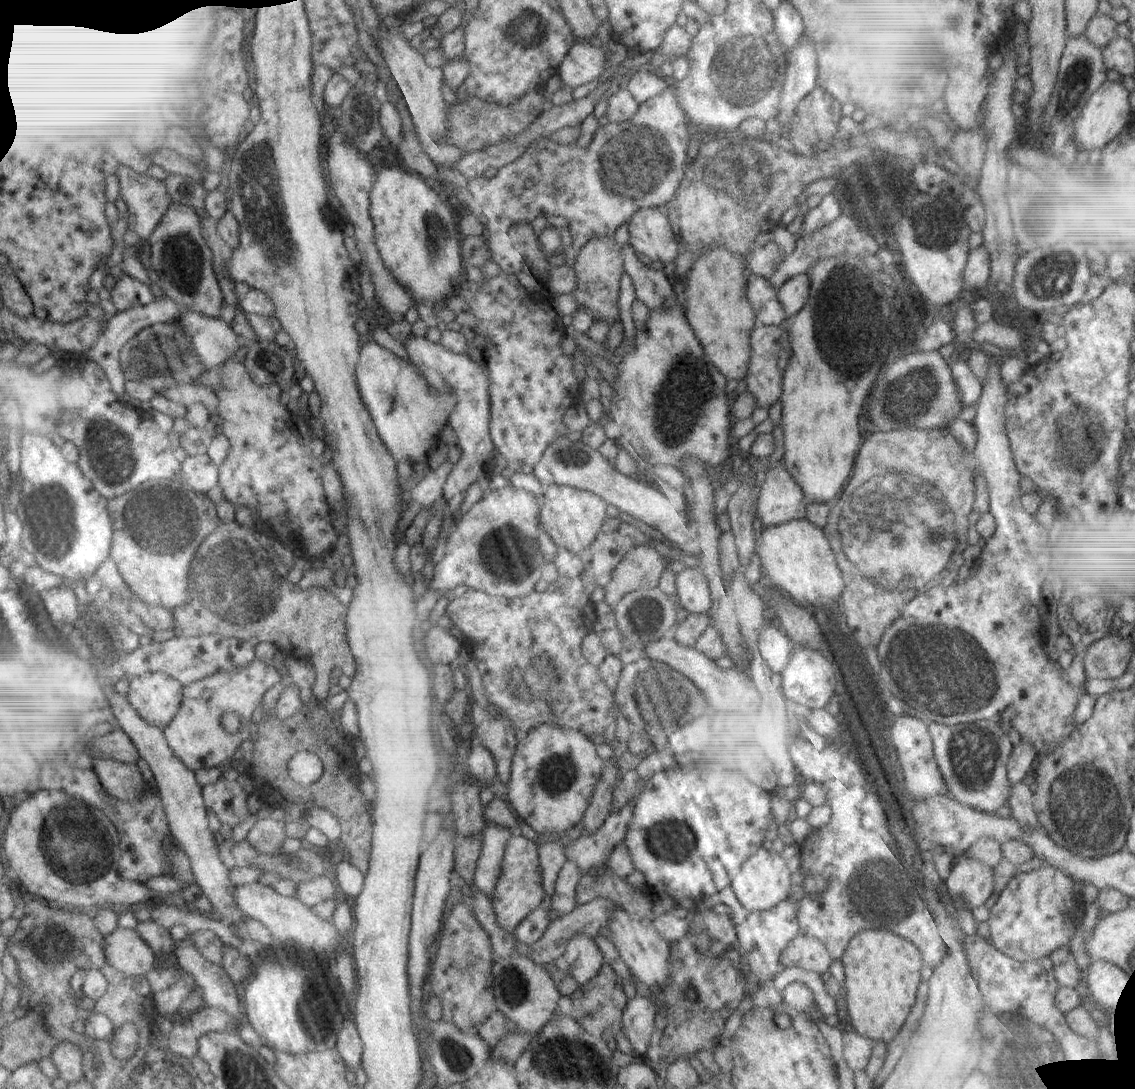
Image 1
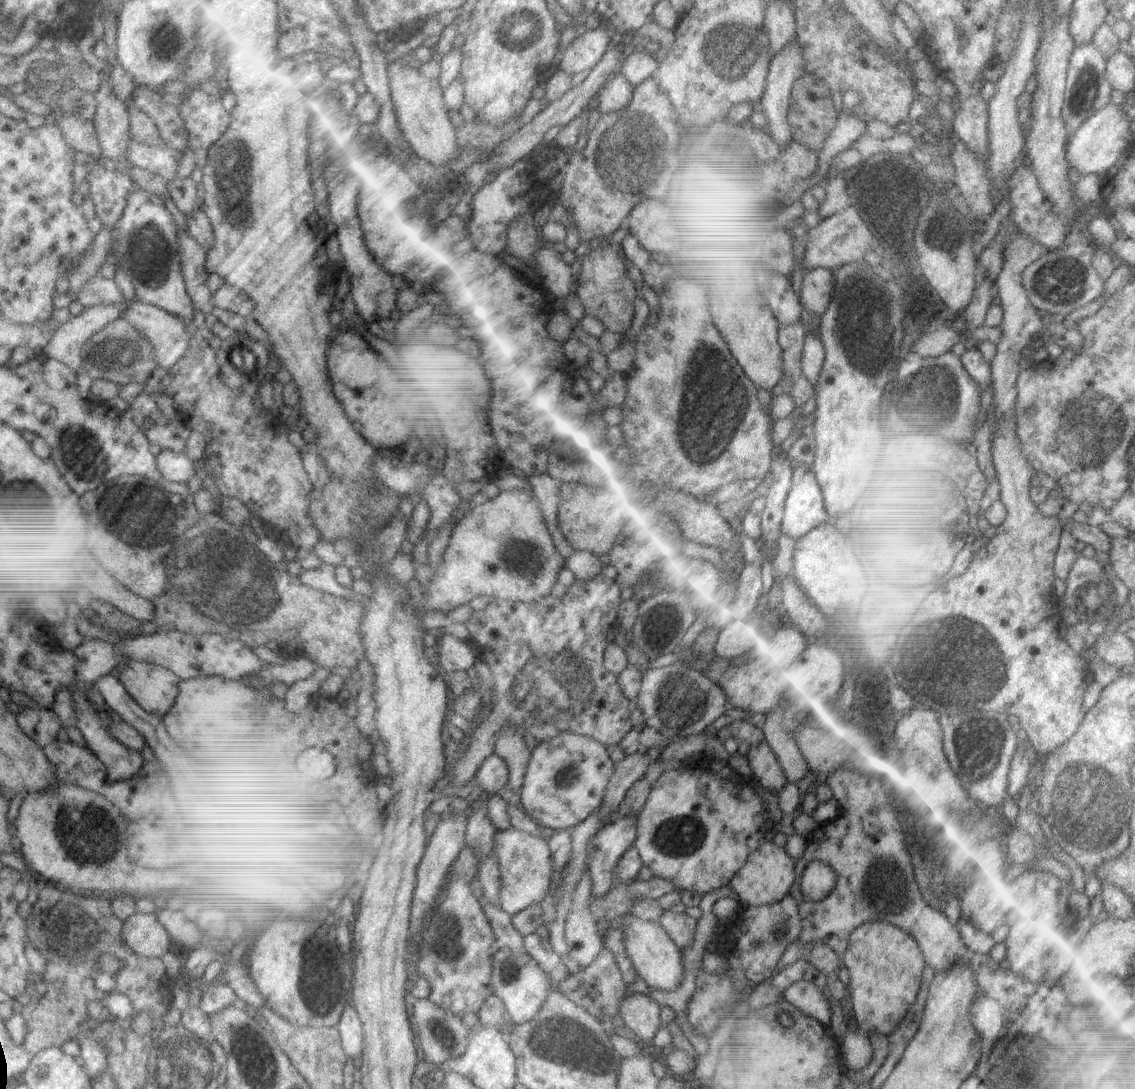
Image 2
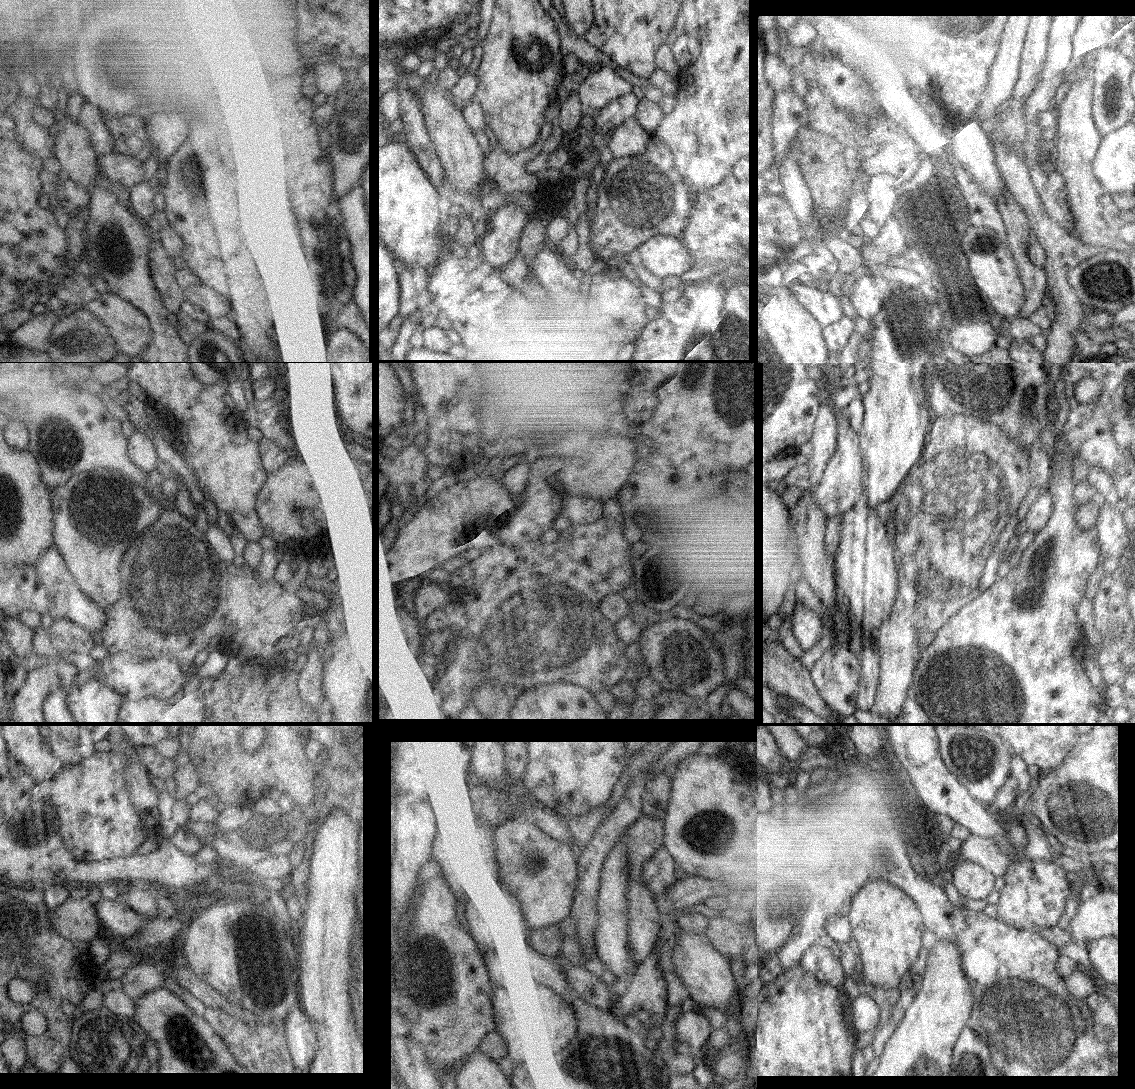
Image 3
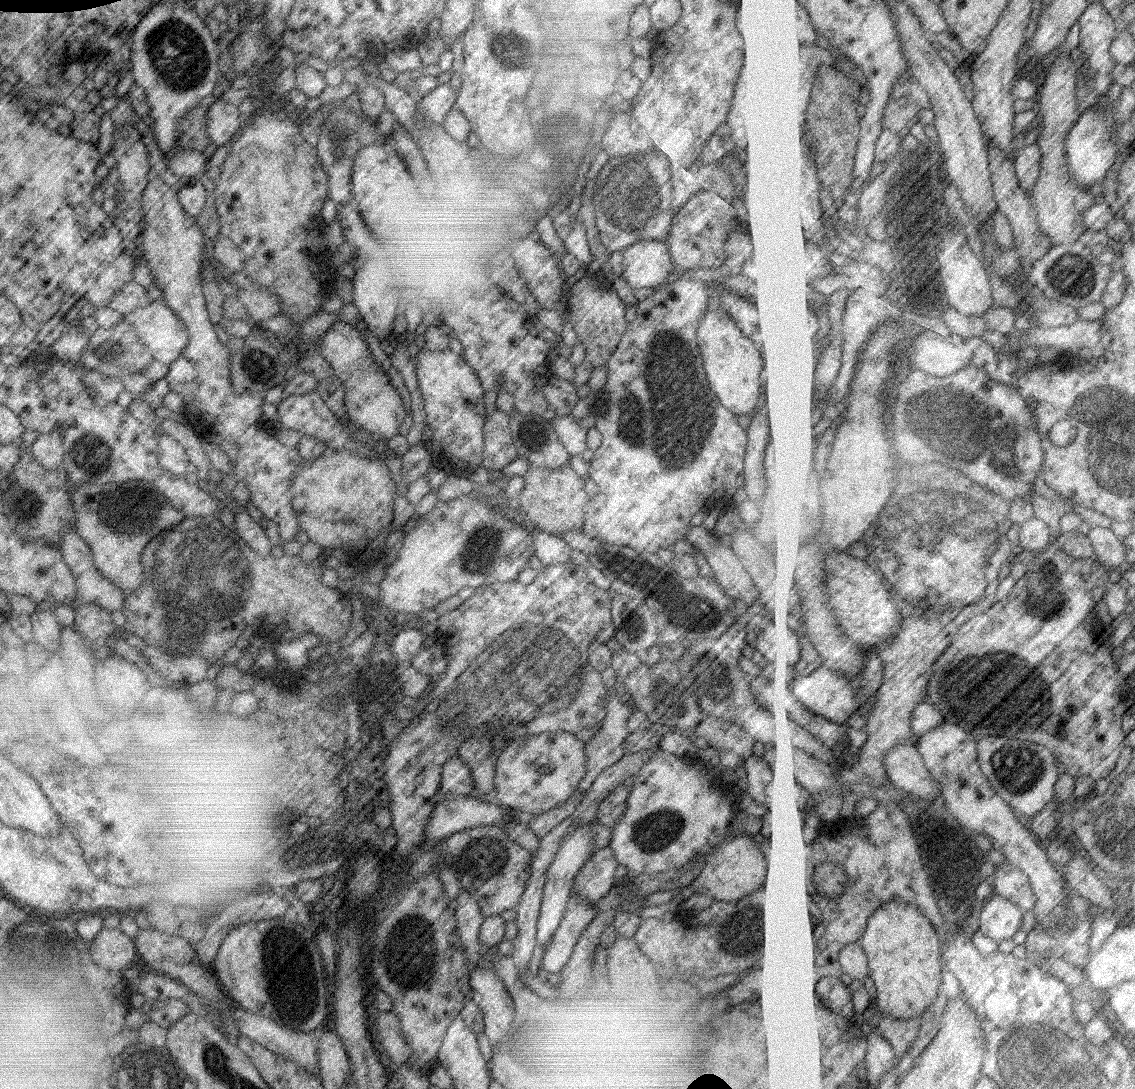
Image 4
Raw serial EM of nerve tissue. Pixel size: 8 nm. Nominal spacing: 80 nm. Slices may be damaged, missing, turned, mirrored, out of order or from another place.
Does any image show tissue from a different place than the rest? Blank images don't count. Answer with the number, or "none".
none

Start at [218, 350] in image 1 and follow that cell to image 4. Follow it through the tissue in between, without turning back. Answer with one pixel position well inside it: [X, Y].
[163, 335]

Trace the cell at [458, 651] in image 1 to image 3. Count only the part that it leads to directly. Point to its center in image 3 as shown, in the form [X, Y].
[428, 598]

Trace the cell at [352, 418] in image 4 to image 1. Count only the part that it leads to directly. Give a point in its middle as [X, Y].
[408, 414]

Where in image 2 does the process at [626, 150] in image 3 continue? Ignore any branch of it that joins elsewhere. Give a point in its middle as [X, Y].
[617, 92]

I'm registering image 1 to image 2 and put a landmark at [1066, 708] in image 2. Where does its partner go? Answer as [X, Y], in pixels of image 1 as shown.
[1061, 719]

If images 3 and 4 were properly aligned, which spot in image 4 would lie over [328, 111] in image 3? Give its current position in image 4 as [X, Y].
[316, 117]

